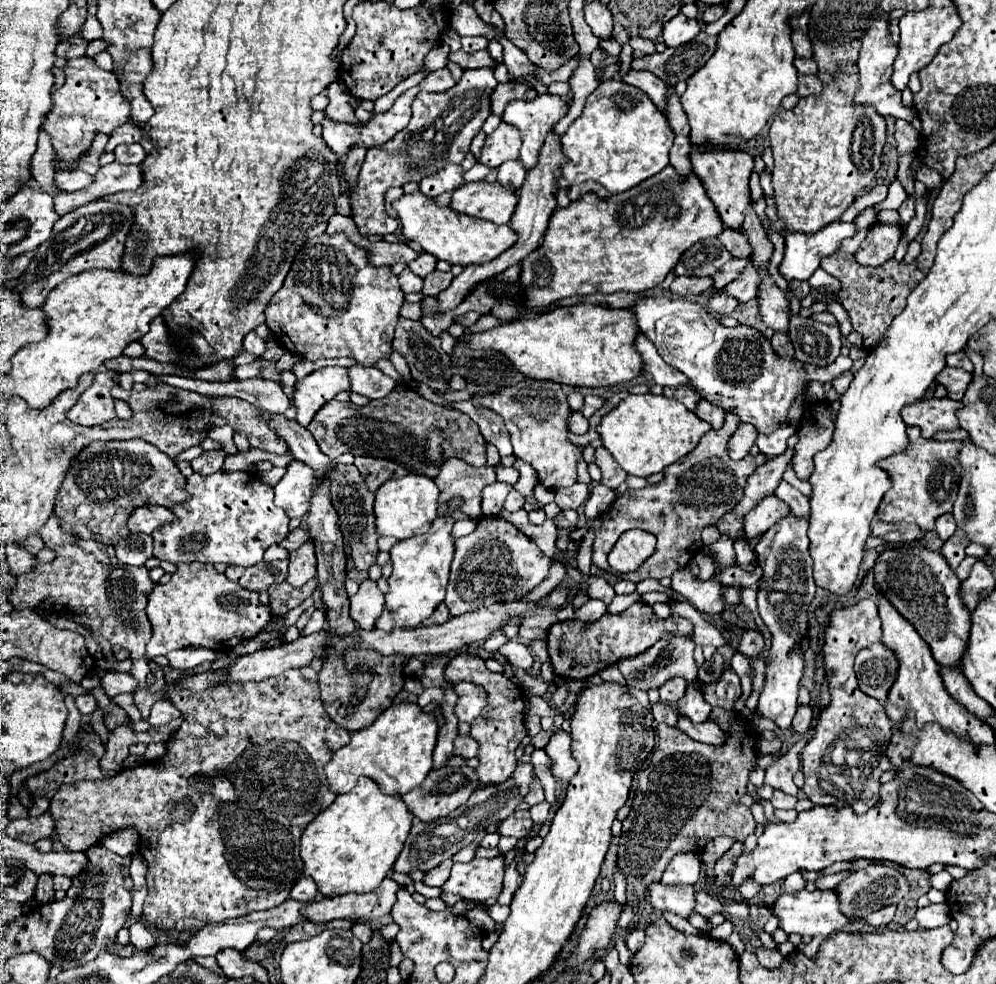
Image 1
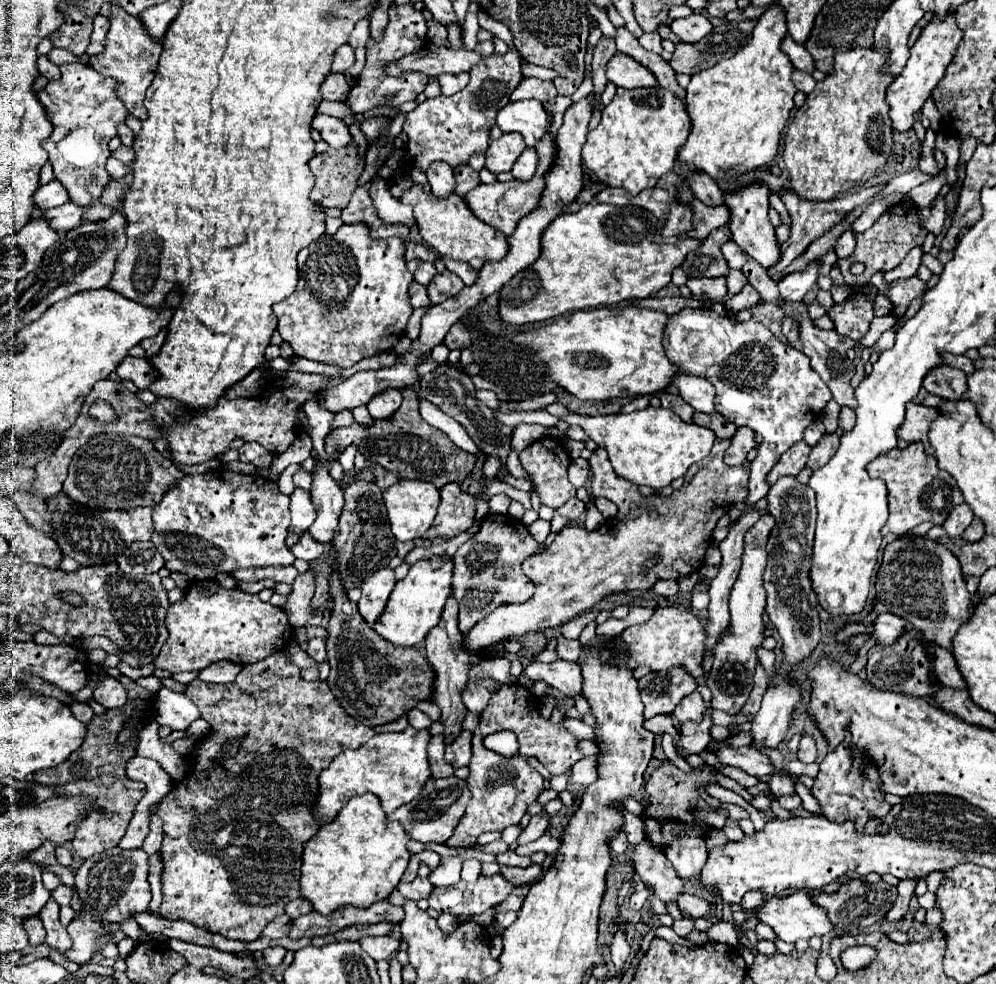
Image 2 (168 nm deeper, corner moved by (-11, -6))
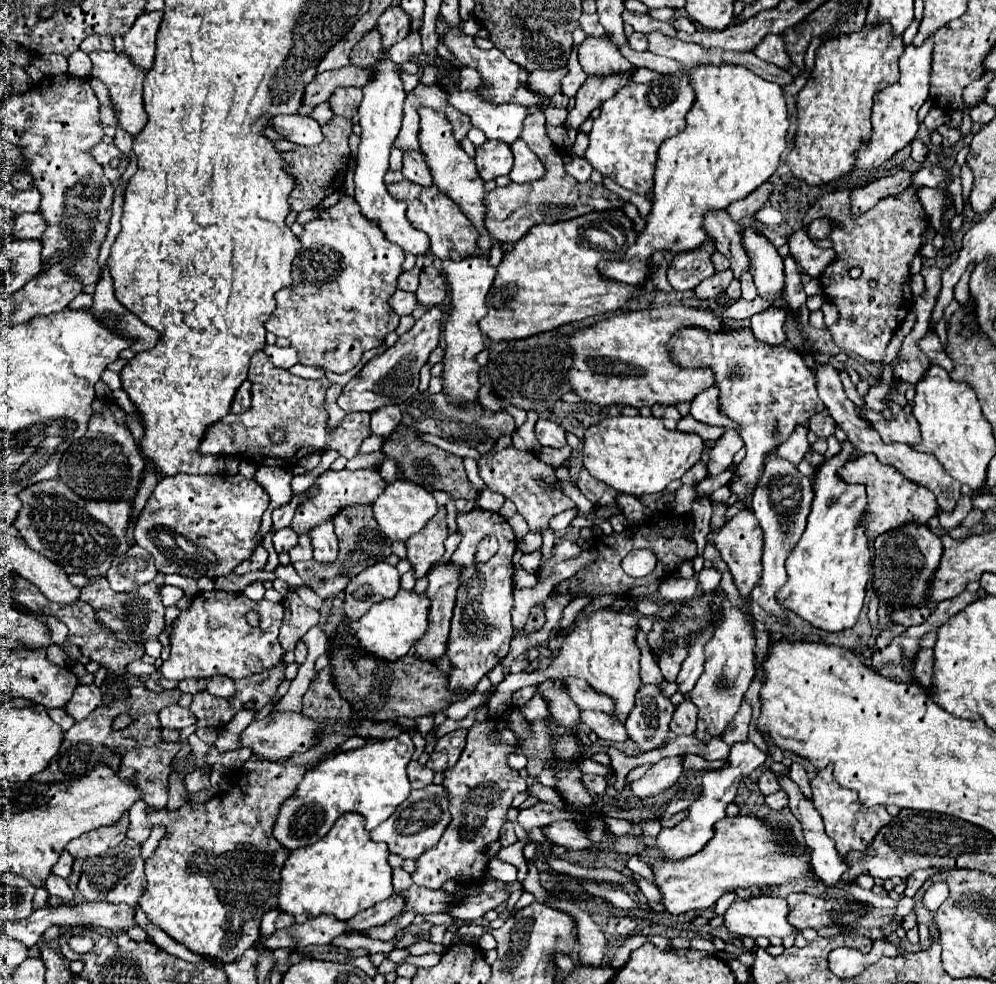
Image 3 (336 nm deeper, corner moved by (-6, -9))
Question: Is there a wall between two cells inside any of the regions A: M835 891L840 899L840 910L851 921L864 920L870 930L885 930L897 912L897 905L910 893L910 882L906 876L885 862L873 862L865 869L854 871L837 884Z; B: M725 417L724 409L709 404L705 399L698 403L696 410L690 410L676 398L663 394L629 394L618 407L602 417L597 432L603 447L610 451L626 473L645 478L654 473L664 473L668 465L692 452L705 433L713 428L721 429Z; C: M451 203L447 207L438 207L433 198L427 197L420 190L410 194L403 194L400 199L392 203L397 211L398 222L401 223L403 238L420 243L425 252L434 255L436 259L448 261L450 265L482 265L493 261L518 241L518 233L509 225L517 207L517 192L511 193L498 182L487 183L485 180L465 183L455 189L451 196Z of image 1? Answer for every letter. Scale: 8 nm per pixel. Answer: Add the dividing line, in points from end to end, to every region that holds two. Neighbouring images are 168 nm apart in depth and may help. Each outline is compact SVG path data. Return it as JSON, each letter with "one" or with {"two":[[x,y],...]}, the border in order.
{"A":{"two":[[896,906],[883,906],[872,912],[865,920]]},"B":{"two":[[695,410],[697,416],[706,420],[713,427]]},"C":{"two":[[448,206],[463,214],[483,218],[497,224],[508,224]]}}

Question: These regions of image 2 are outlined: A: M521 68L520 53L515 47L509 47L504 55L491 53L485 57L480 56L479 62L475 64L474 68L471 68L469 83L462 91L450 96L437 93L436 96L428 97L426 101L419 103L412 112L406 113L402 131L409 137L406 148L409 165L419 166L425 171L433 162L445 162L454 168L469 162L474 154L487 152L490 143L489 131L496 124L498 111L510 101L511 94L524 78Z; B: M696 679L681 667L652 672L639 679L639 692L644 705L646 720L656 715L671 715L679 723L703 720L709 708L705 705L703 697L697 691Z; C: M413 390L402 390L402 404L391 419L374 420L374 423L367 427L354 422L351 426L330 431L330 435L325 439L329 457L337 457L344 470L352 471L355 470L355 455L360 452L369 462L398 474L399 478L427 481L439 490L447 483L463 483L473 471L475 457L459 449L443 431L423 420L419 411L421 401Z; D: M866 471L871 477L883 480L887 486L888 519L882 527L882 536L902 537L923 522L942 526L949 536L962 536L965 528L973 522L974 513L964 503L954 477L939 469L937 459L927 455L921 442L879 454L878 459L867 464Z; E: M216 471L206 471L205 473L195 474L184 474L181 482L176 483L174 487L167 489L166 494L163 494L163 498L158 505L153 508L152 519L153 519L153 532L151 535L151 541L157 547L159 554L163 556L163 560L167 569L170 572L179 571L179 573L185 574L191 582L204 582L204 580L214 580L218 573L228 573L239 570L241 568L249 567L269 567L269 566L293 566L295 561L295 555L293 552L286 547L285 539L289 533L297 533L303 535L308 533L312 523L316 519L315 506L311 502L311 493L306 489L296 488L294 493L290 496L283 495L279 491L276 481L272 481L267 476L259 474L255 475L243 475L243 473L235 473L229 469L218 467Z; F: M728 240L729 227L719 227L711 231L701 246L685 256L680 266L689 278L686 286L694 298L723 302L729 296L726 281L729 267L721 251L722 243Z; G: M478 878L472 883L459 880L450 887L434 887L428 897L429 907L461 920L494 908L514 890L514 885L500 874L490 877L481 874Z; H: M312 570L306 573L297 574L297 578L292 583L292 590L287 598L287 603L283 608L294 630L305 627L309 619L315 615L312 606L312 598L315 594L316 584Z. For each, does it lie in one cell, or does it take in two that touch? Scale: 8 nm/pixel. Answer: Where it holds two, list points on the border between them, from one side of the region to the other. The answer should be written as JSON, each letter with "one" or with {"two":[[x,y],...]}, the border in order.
{"A":"one","B":{"two":[[695,690],[688,694],[674,708],[672,716]]},"C":{"two":[[359,451],[354,444],[349,444],[336,456]]},"D":{"two":[[963,502],[950,509],[942,525]]},"E":{"two":[[290,496],[288,504],[290,516],[288,533]]},"F":{"two":[[725,276],[707,277],[689,278]]},"G":"one","H":"one"}

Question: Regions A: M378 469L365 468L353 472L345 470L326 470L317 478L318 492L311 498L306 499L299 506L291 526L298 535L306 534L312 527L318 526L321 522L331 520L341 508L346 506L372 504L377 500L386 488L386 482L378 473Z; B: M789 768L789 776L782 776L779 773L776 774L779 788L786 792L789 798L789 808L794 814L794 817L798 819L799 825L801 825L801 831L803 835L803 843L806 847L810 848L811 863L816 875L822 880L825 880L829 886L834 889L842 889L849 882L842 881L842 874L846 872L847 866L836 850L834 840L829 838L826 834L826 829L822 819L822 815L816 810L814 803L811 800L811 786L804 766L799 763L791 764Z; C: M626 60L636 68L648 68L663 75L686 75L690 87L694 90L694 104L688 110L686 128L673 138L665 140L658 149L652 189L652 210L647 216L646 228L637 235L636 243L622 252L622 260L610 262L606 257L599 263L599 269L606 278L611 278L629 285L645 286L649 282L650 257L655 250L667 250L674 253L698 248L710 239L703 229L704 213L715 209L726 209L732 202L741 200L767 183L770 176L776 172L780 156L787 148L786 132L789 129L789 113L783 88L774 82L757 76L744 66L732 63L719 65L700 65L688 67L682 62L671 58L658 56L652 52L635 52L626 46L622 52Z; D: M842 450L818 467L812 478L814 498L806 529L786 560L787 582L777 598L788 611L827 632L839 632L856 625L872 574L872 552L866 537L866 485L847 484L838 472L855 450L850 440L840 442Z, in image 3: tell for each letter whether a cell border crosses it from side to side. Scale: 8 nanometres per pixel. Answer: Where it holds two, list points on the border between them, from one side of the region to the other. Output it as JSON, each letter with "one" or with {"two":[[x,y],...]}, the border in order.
{"A":"one","B":{"two":[[789,776],[799,787],[800,791],[810,799]]},"C":"one","D":"one"}

